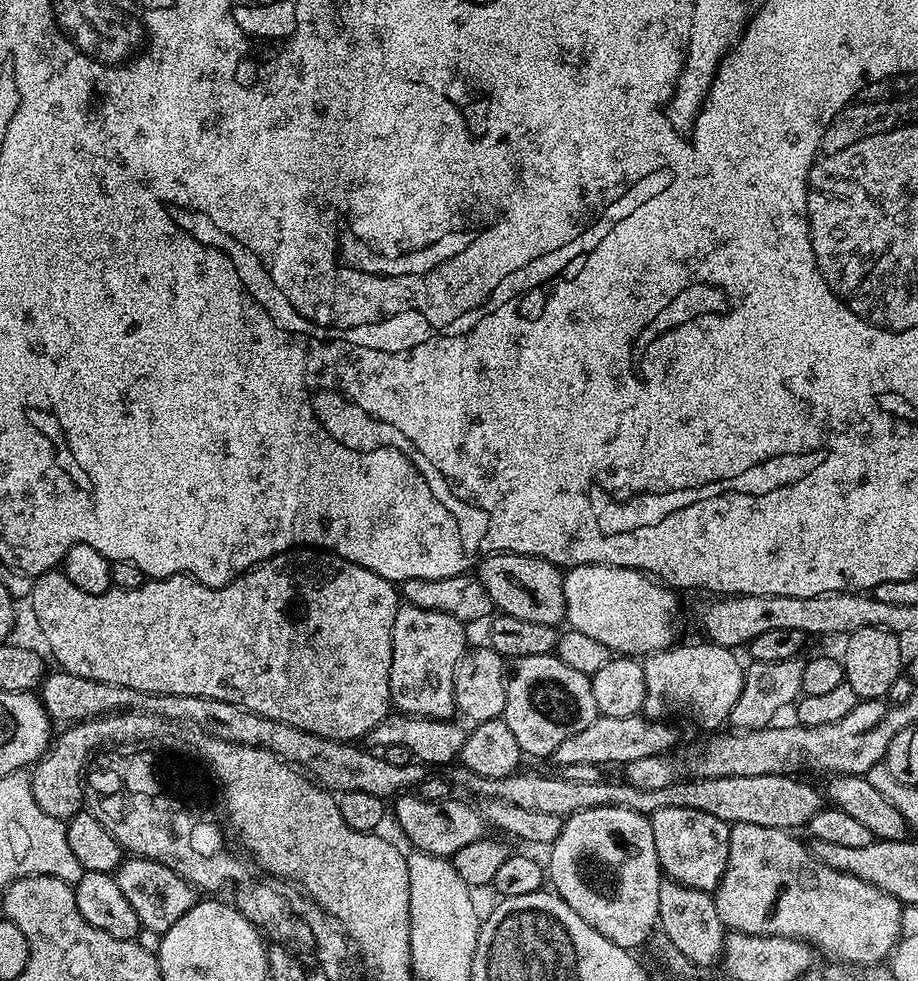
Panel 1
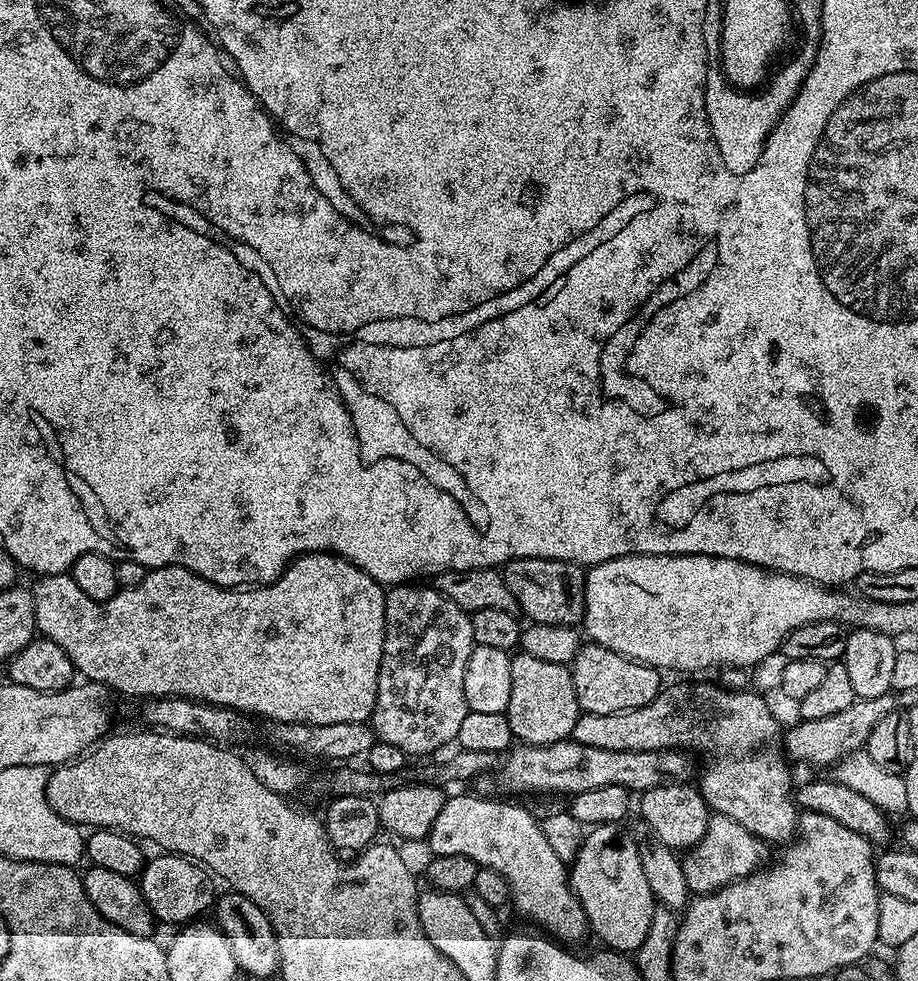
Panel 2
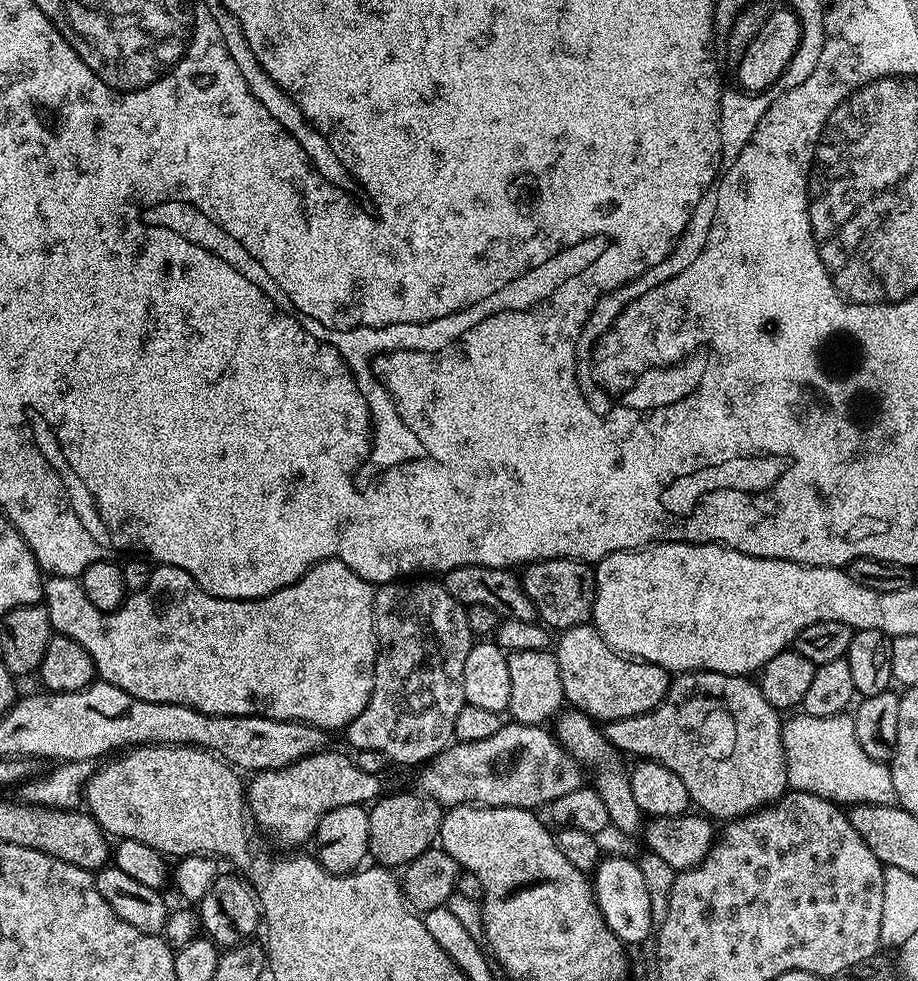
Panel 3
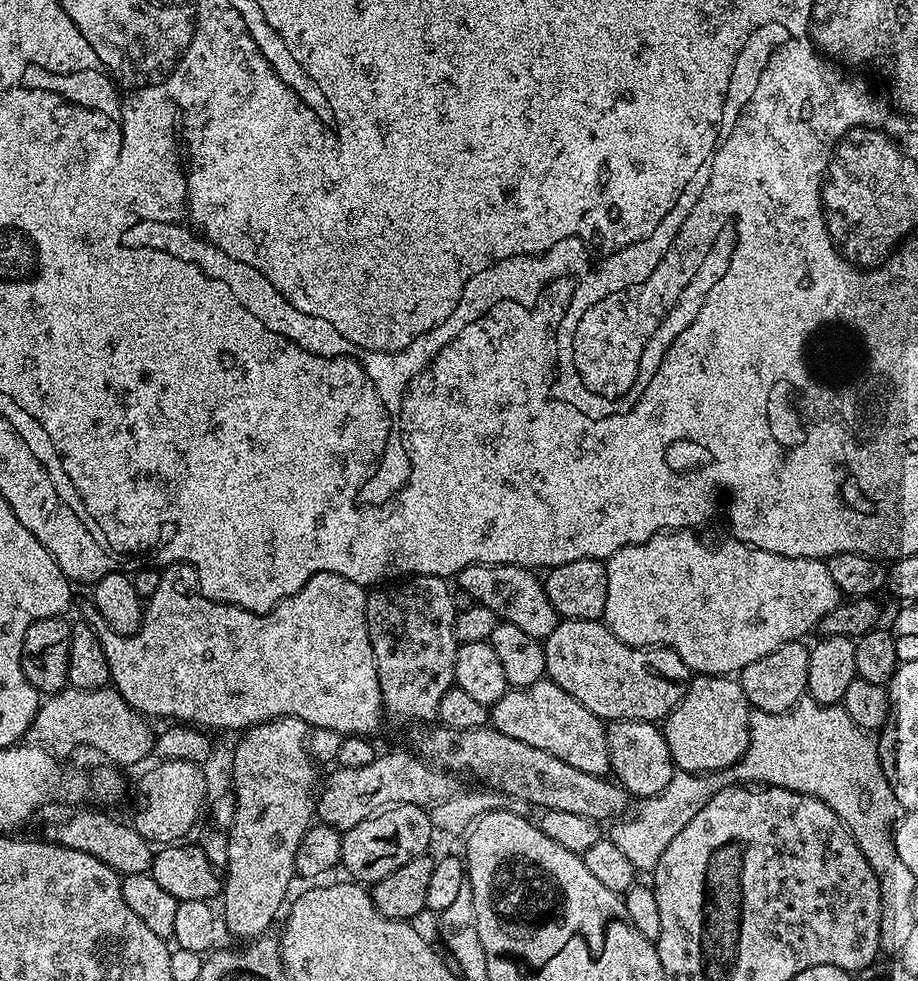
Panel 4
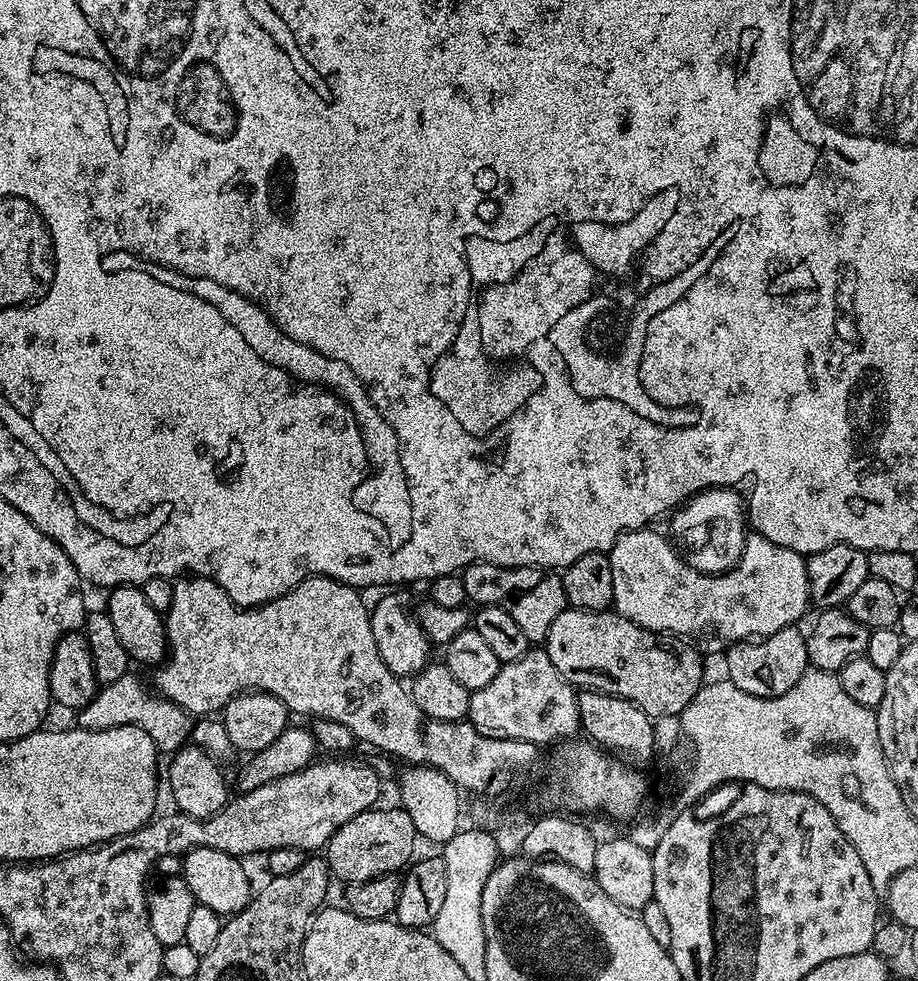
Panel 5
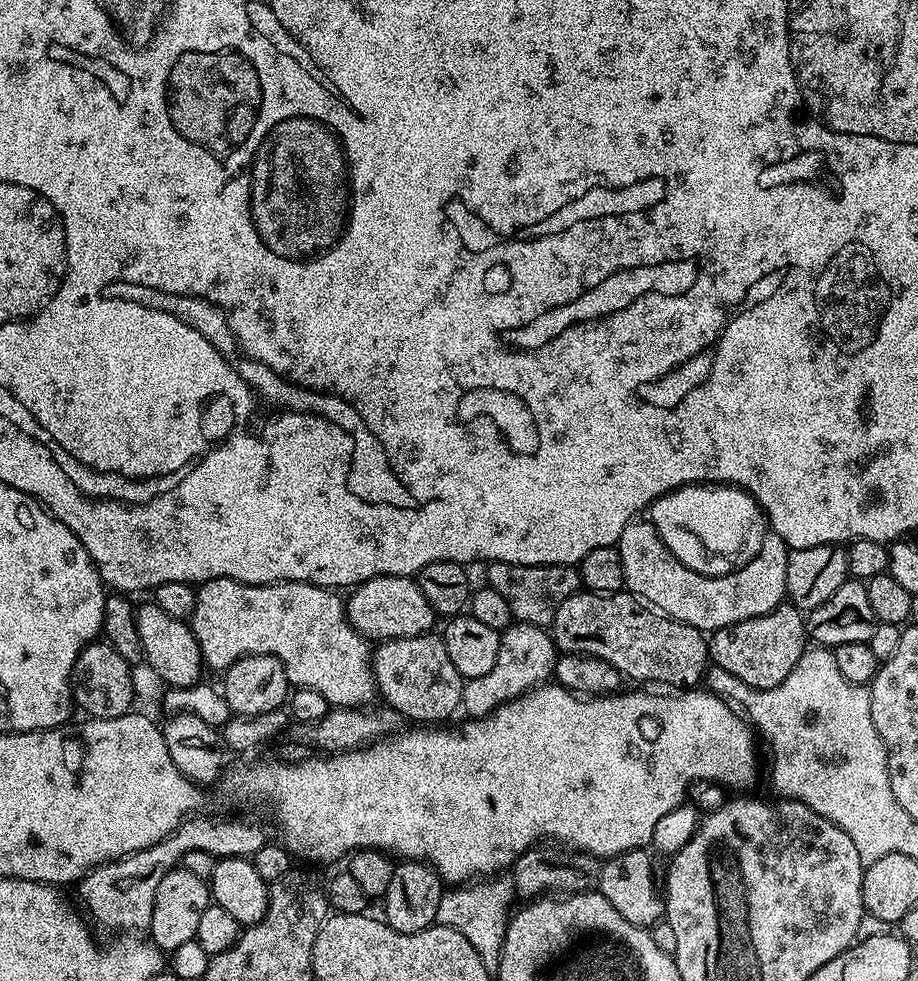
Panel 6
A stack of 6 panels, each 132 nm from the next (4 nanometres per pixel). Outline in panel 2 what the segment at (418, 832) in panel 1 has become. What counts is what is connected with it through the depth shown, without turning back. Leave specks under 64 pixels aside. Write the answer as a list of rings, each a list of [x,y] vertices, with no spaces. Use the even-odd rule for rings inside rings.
[[[449,795],[438,818],[434,818],[434,826],[428,831],[426,844],[433,848],[433,853],[453,852],[470,858],[479,867],[493,868],[504,879],[511,907],[516,907],[526,919],[537,924],[533,924],[537,929],[543,930],[557,941],[580,940],[584,932],[589,931],[580,900],[572,890],[569,869],[546,842],[546,834],[542,834],[540,829],[540,820],[532,817],[526,809],[519,808],[516,804],[507,804],[504,800],[487,800],[484,796]]]

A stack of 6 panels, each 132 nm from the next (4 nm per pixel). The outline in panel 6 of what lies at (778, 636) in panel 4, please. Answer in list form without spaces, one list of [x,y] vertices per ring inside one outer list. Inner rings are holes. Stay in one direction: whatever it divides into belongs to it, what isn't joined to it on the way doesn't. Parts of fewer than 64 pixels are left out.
[[[633,522],[622,530],[618,547],[622,554],[622,570],[627,591],[639,598],[643,603],[651,606],[655,611],[669,616],[683,624],[697,628],[699,632],[711,634],[719,628],[731,628],[733,624],[742,622],[746,618],[758,618],[770,614],[779,604],[786,600],[786,562],[790,551],[784,539],[778,533],[768,530],[765,534],[761,549],[751,561],[737,568],[735,572],[724,576],[704,576],[688,569],[671,553],[655,527],[649,522]]]

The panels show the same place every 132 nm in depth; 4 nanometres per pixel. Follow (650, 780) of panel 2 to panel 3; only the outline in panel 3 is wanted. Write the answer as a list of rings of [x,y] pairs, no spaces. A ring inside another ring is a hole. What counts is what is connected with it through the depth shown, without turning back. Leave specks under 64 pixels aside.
[[[505,722],[498,734],[490,734],[490,738],[482,738],[478,742],[453,742],[419,769],[419,791],[439,802],[445,809],[457,808],[459,804],[482,808],[543,809],[554,798],[562,798],[562,794],[570,794],[570,790],[579,788],[582,784],[580,765],[569,759],[553,735],[544,729],[545,727],[534,724]]]

